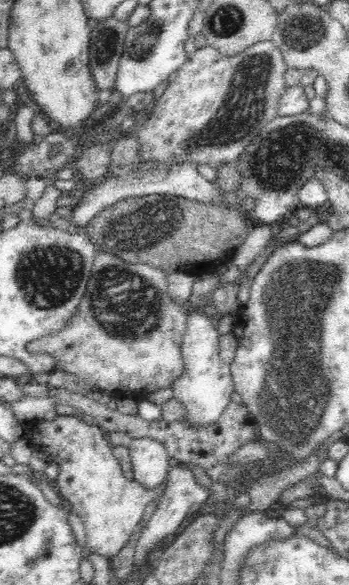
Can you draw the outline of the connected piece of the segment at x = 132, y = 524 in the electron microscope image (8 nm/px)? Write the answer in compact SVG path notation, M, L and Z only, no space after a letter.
M68 415L68 422L26 422L22 424L23 437L29 440L36 450L48 454L49 462L56 462L59 466L59 473L53 482L55 492L61 496L65 504L84 523L86 544L84 555L98 554L108 560L112 560L118 552L129 542L130 536L142 520L146 507L154 500L157 502L167 488L167 481L162 482L156 488L145 488L139 482L127 480L122 474L122 467L118 459L114 456L113 446L106 438L107 432L102 428L86 426L82 419Z

